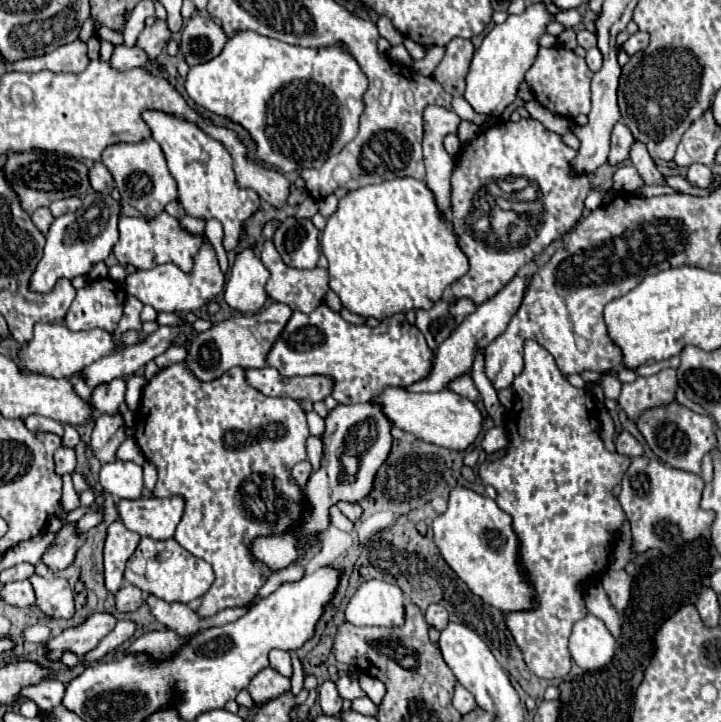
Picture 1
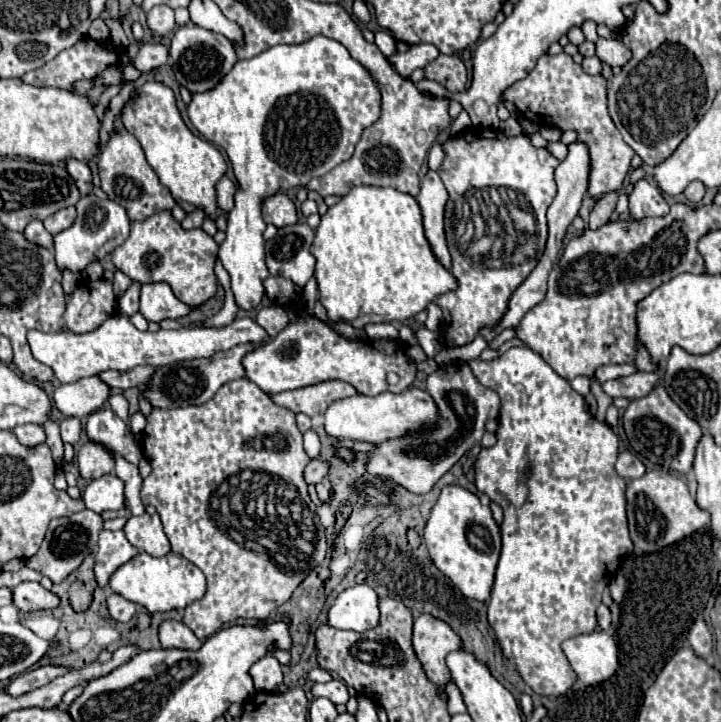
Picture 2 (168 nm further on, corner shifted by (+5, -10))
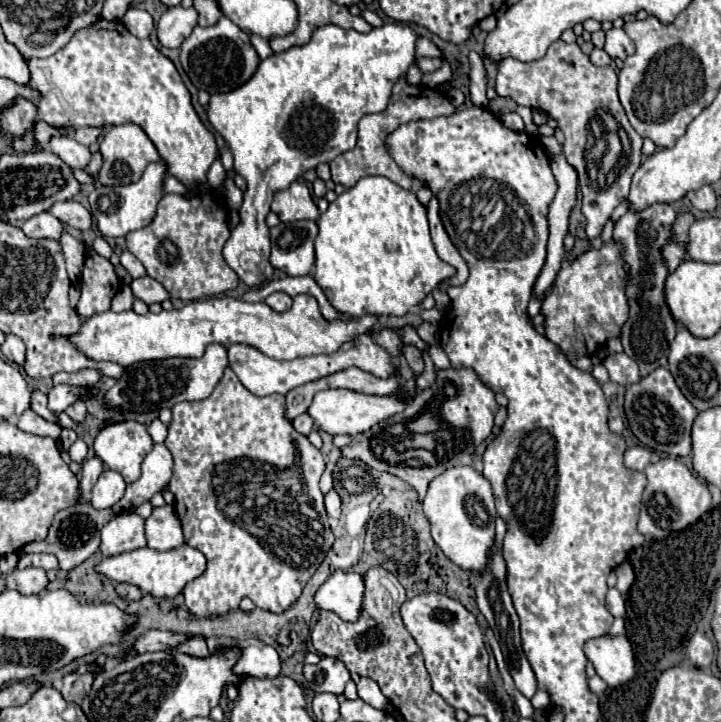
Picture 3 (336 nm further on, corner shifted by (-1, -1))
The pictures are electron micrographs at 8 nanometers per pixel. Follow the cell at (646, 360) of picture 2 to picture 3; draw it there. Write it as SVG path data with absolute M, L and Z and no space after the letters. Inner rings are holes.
M654 203L642 211L628 211L616 221L614 239L624 243L624 261L630 267L630 283L626 295L630 301L630 319L622 331L624 353L636 359L642 377L650 375L658 367L668 365L670 345L676 335L676 321L672 319L664 303L664 281L668 271L664 267L660 247L668 241L670 225L676 219L676 211L670 203Z

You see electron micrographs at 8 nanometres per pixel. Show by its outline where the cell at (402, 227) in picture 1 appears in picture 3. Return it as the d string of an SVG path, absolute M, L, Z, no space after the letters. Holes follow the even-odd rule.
M378 175L362 177L354 187L346 189L328 211L318 219L320 233L316 237L316 265L314 279L326 293L330 305L350 317L362 315L406 315L412 307L420 305L442 281L456 275L456 269L444 263L432 245L426 207L418 197L396 185L394 181Z

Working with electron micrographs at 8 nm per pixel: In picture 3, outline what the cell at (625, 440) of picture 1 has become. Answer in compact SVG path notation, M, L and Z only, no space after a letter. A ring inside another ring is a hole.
M636 445L636 447L630 447L626 453L624 453L624 465L628 469L634 469L634 471L642 471L646 465L650 465L654 461L654 453L648 449L648 447L642 447L642 445Z

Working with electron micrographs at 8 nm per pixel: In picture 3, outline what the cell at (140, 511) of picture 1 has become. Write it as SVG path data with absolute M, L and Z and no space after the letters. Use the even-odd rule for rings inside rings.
M172 505L154 507L152 515L146 519L146 539L150 549L168 551L184 543L180 521Z

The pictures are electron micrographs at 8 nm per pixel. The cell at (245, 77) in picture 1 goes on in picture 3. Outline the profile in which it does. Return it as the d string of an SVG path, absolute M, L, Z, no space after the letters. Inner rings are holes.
M386 23L370 33L358 33L338 25L324 25L312 33L306 45L294 45L282 53L262 59L254 75L244 85L228 93L210 95L206 109L208 121L228 141L234 155L234 169L246 181L244 201L240 205L240 223L234 227L224 245L224 259L236 271L242 283L248 287L262 287L272 279L274 267L270 263L270 227L266 225L266 215L270 213L274 193L286 189L302 173L316 169L320 163L330 163L334 157L356 147L360 117L384 111L392 85L406 73L410 63L416 61L416 37L418 35L414 29L404 23Z

